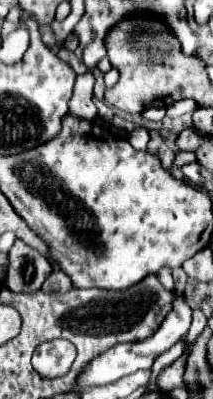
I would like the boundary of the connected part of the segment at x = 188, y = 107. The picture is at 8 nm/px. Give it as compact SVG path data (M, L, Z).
M181 99L167 107L166 116L169 118L176 118L186 113L192 113L197 106L193 99Z

